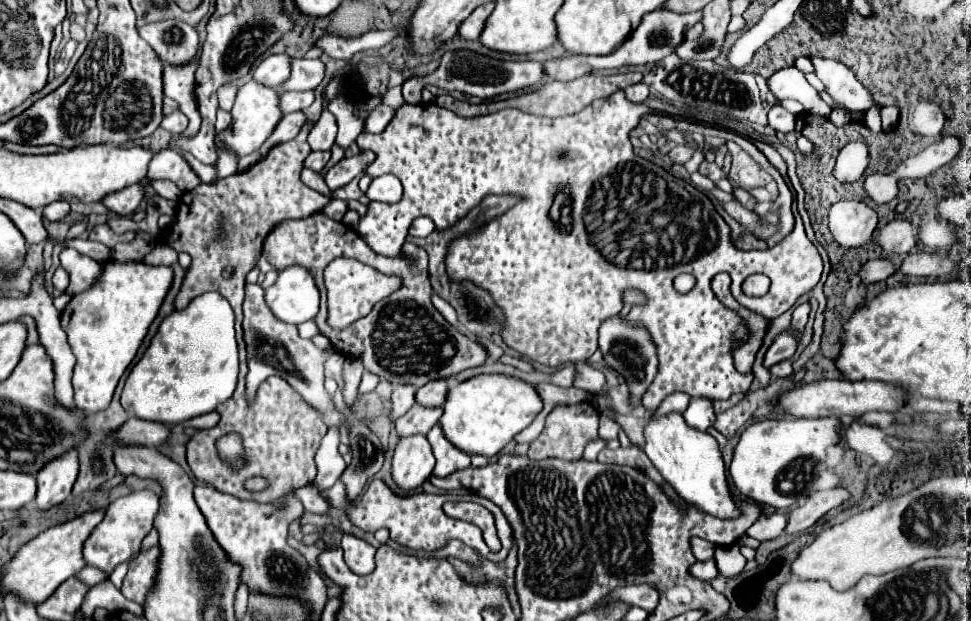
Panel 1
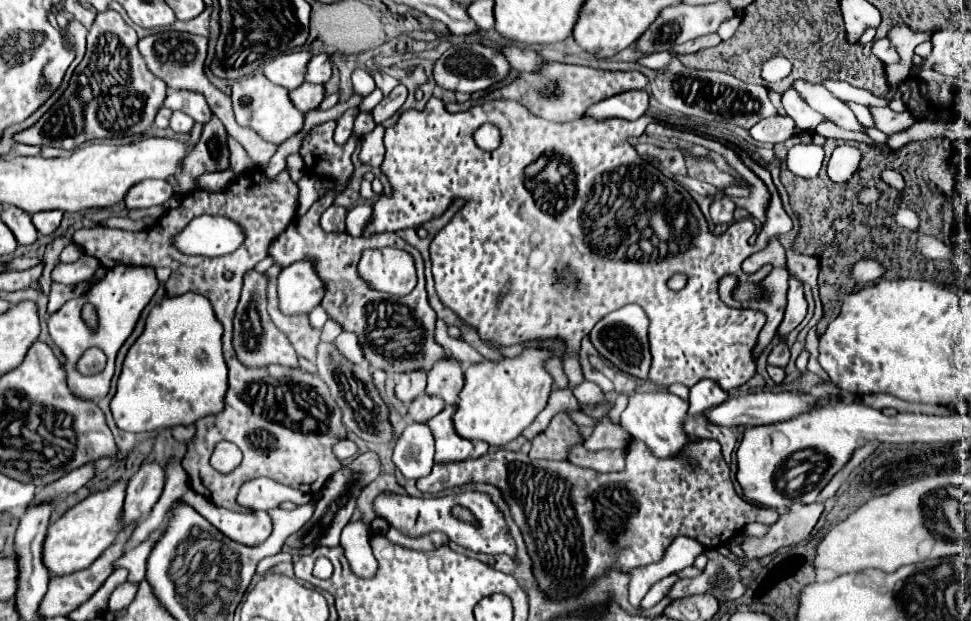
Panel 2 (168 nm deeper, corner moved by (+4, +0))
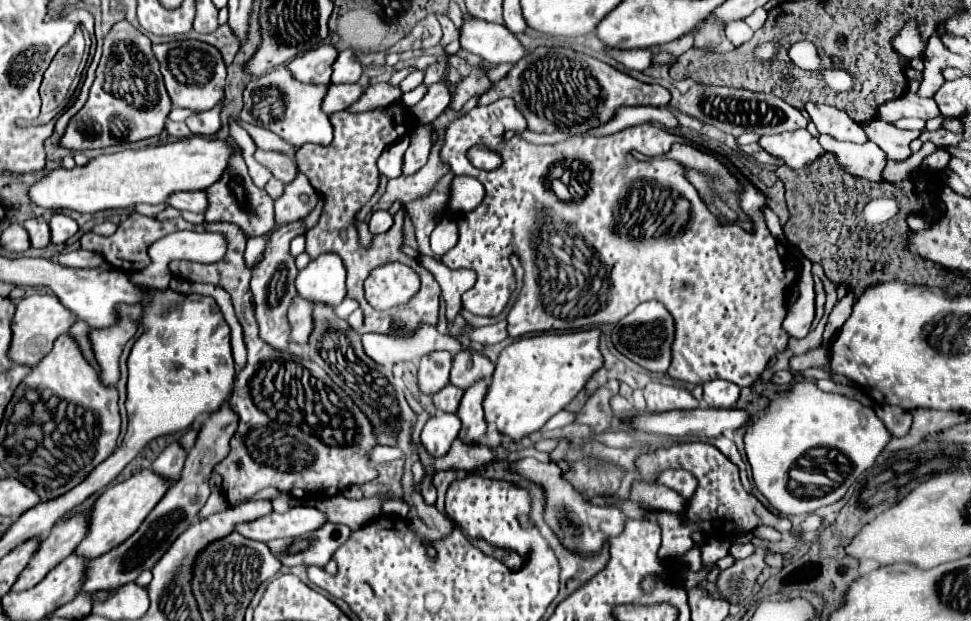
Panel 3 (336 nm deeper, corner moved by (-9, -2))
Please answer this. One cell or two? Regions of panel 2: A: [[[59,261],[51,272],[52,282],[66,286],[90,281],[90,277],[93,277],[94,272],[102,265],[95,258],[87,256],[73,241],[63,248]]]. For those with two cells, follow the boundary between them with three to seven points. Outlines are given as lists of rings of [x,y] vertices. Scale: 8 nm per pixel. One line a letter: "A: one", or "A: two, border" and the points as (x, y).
A: two, border (84, 253), (75, 261), (60, 263)

